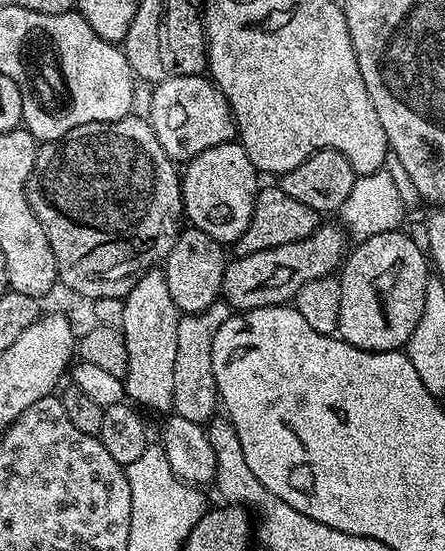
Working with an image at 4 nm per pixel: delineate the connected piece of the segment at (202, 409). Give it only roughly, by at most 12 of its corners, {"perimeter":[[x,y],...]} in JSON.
{"perimeter":[[219,300],[177,322],[172,410],[196,424],[218,410],[212,336]]}

